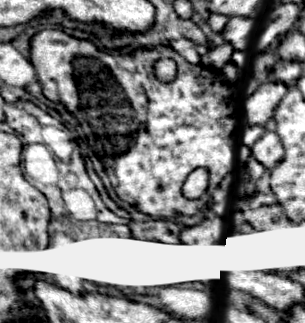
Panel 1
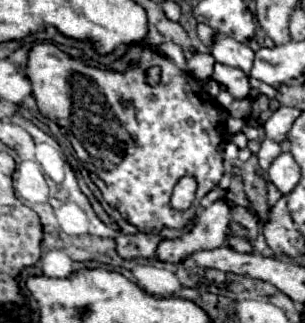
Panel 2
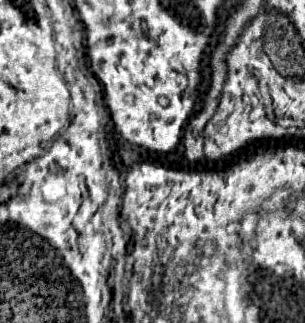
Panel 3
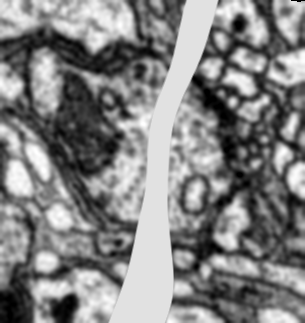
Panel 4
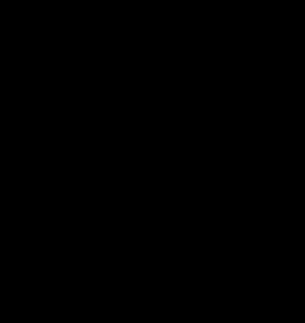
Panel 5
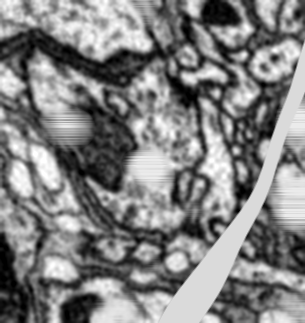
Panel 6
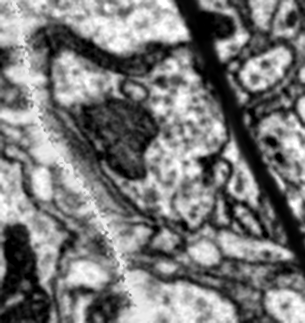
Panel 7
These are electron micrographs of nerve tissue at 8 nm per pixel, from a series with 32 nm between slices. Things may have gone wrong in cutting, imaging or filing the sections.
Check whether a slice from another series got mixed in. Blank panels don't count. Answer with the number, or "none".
3

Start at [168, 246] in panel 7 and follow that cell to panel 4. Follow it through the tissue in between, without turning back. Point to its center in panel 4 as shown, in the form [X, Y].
[182, 259]

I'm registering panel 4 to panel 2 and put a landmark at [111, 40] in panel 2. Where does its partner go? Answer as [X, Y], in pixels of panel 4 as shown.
[101, 37]

